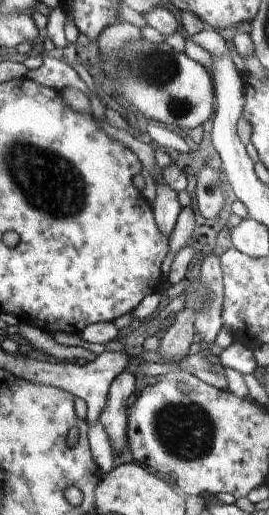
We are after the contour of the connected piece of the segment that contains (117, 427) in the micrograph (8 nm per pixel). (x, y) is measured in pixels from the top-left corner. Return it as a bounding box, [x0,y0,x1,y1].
[98,370,137,451]

